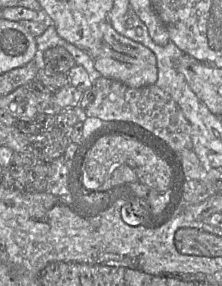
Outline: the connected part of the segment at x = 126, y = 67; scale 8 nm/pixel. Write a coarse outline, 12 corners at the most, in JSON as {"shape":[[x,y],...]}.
{"shape":[[108,21],[94,65],[131,88],[154,85],[156,55]]}

